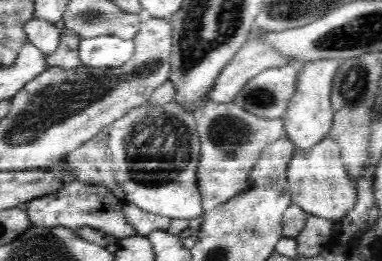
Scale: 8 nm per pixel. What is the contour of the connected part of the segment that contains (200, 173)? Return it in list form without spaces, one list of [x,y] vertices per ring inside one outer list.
[[[233,101],[223,104],[207,102],[197,108],[194,117],[202,145],[196,172],[197,184],[202,209],[205,214],[209,214],[245,190],[248,176],[261,151],[274,141],[286,137],[286,133],[283,118],[259,118],[242,110]]]

